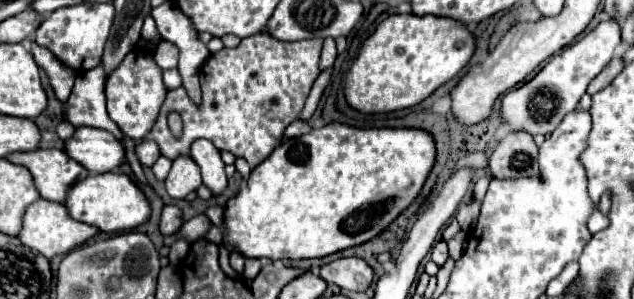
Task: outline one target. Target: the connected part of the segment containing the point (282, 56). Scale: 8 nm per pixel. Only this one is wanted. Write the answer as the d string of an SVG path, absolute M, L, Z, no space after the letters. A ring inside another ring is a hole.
M266 31L242 39L236 49L224 47L212 53L200 67L202 103L194 105L184 87L168 91L158 121L148 137L160 145L162 155L168 159L188 153L190 143L204 137L212 141L216 149L226 149L236 157L244 157L250 169L254 169L284 141L286 127L300 117L312 83L320 73L320 51L322 39L286 43L274 41ZM170 111L178 111L182 117L184 133L180 139L174 139L168 129L166 119Z

